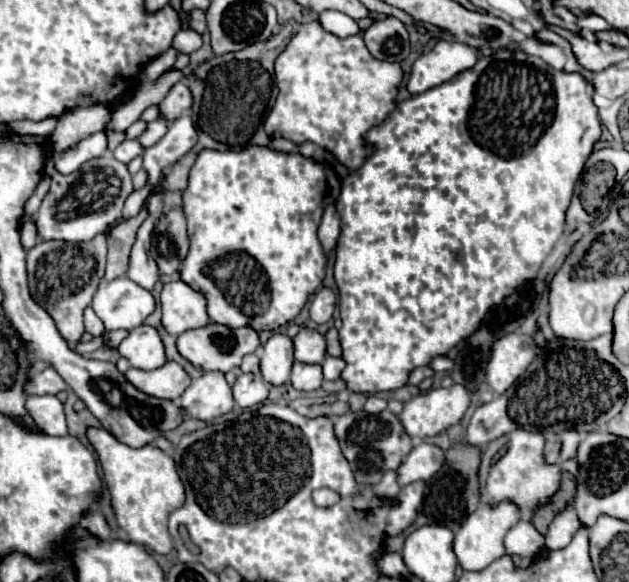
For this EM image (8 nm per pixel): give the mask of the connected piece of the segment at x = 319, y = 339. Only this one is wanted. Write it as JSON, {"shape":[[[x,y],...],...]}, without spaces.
{"shape":[[[301,328],[293,338],[295,342],[295,360],[305,364],[321,364],[327,352],[327,340],[323,334],[311,328]]]}

